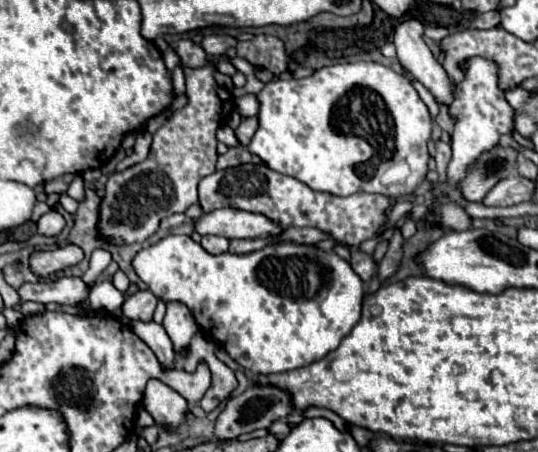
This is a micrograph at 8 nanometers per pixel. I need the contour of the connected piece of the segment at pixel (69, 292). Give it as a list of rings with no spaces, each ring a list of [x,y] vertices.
[[[60,277],[56,281],[36,281],[24,283],[20,287],[22,301],[36,303],[60,303],[60,305],[80,305],[88,299],[90,285],[86,285],[80,277]]]

